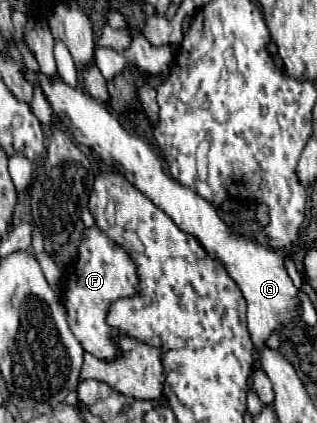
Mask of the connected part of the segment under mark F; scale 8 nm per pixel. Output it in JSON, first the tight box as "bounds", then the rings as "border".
{"bounds":[62,225,140,361],"border":[[[96,225],[84,229],[82,243],[78,247],[78,261],[72,271],[72,275],[64,277],[64,293],[62,301],[68,315],[68,325],[74,333],[74,337],[82,343],[84,351],[92,353],[94,357],[102,361],[114,361],[122,355],[122,349],[118,347],[118,337],[122,335],[120,329],[106,323],[106,315],[118,299],[134,297],[140,293],[140,279],[138,279],[138,267],[132,261],[132,257],[126,253],[122,245],[116,245],[104,231],[100,231]]]}

